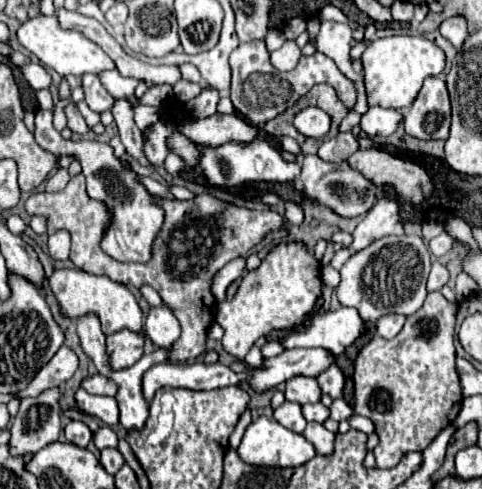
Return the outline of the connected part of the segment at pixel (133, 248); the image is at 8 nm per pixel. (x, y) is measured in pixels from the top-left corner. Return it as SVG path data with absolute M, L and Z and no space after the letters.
M38 110L34 126L36 126L34 138L44 150L50 150L56 156L74 154L80 160L82 172L86 176L88 194L96 200L102 200L110 208L114 220L102 238L102 250L120 262L148 262L152 258L150 244L152 244L154 236L160 232L160 226L164 220L164 210L160 206L156 206L152 202L152 194L140 182L136 182L136 174L132 170L126 170L122 166L122 162L118 158L114 158L112 148L108 144L64 140L60 136L60 132L52 126L52 112Z

